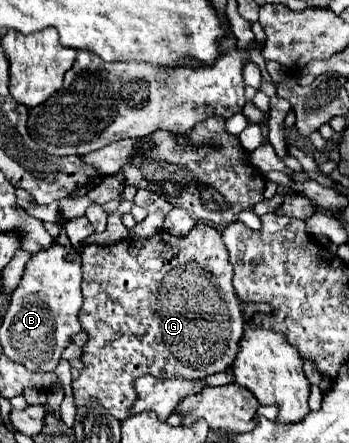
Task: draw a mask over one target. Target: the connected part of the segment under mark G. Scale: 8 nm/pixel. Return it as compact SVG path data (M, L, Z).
M197 222L195 228L191 228L191 232L187 236L173 236L169 232L157 232L155 236L151 238L125 238L117 244L111 244L111 246L99 246L99 244L87 244L81 248L81 260L83 260L83 306L81 306L81 312L79 312L79 322L81 322L81 328L83 332L87 334L87 344L81 348L81 362L83 362L83 368L79 370L79 378L73 380L73 396L75 396L75 406L85 406L89 402L97 402L99 406L103 406L109 414L113 414L117 420L125 420L129 418L129 406L133 402L135 396L127 396L129 390L133 392L133 380L139 378L139 376L145 376L145 374L151 374L151 376L157 376L157 378L185 378L185 380L201 380L209 374L215 374L215 372L223 372L227 370L237 352L239 352L239 342L243 338L243 326L245 326L245 320L243 320L243 310L239 306L239 298L233 290L233 266L229 262L229 252L221 240L221 232L203 224L203 222Z

